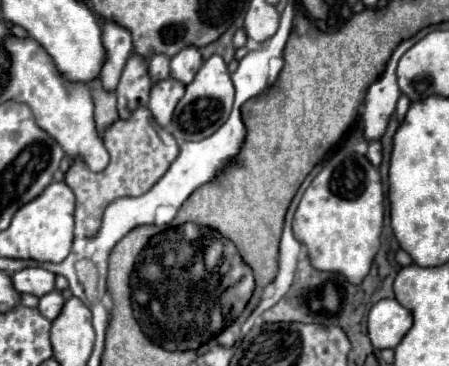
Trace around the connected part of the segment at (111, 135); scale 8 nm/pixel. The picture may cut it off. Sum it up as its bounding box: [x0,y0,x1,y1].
[64,108,180,238]

